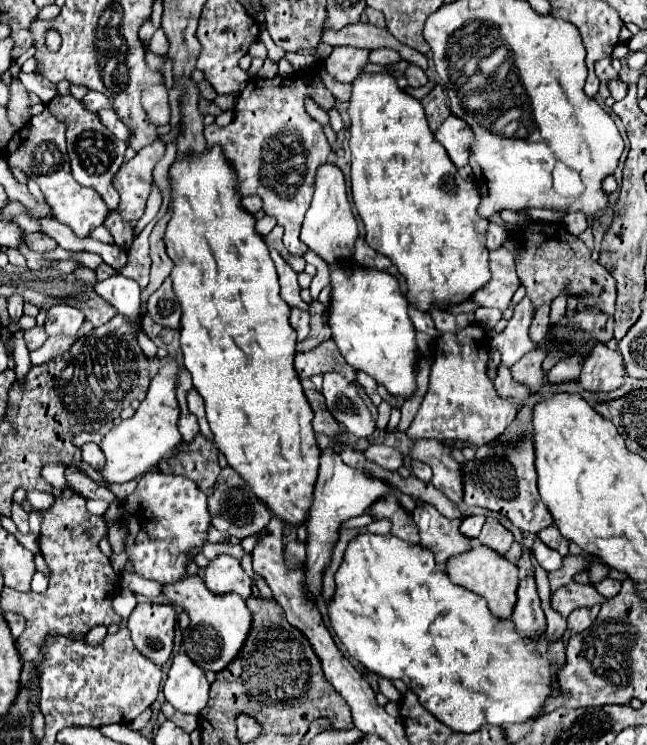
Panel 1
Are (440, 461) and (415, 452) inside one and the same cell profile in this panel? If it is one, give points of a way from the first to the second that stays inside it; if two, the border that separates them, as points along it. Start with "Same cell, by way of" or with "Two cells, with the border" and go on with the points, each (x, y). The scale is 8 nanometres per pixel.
Same cell, by way of (428, 459)

